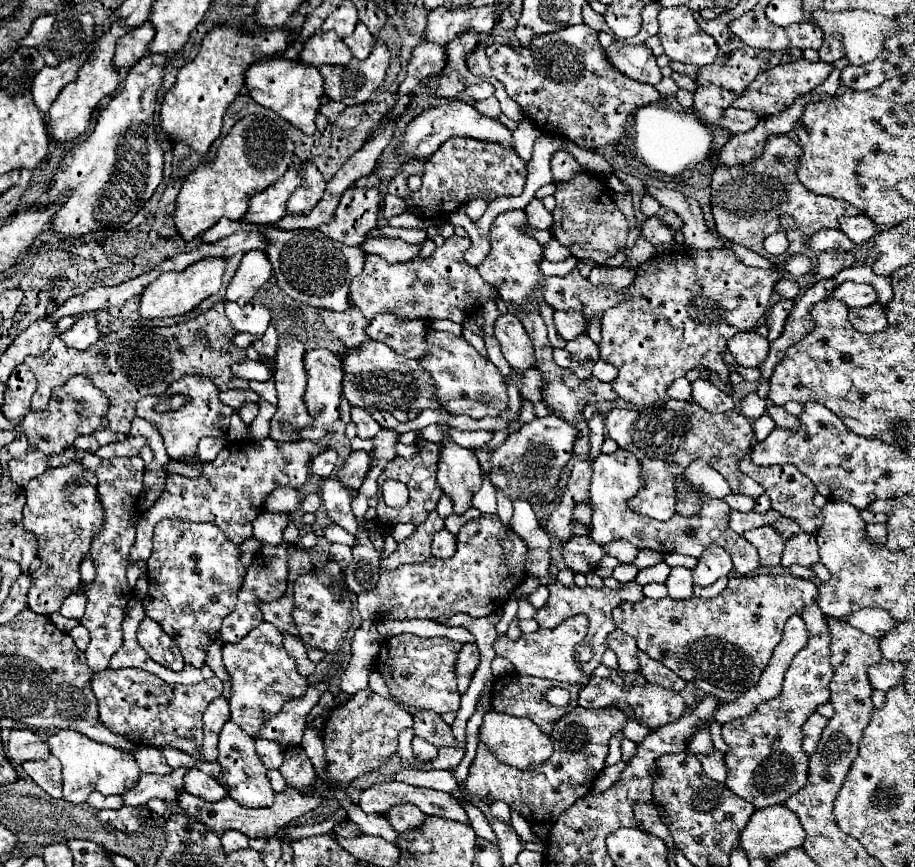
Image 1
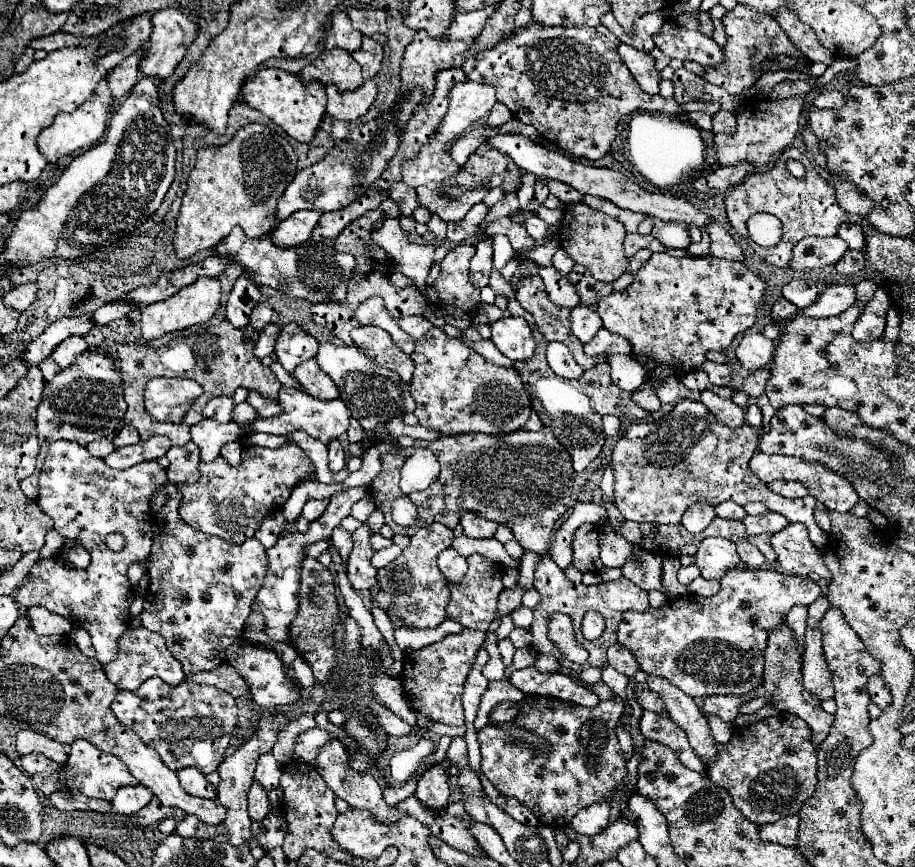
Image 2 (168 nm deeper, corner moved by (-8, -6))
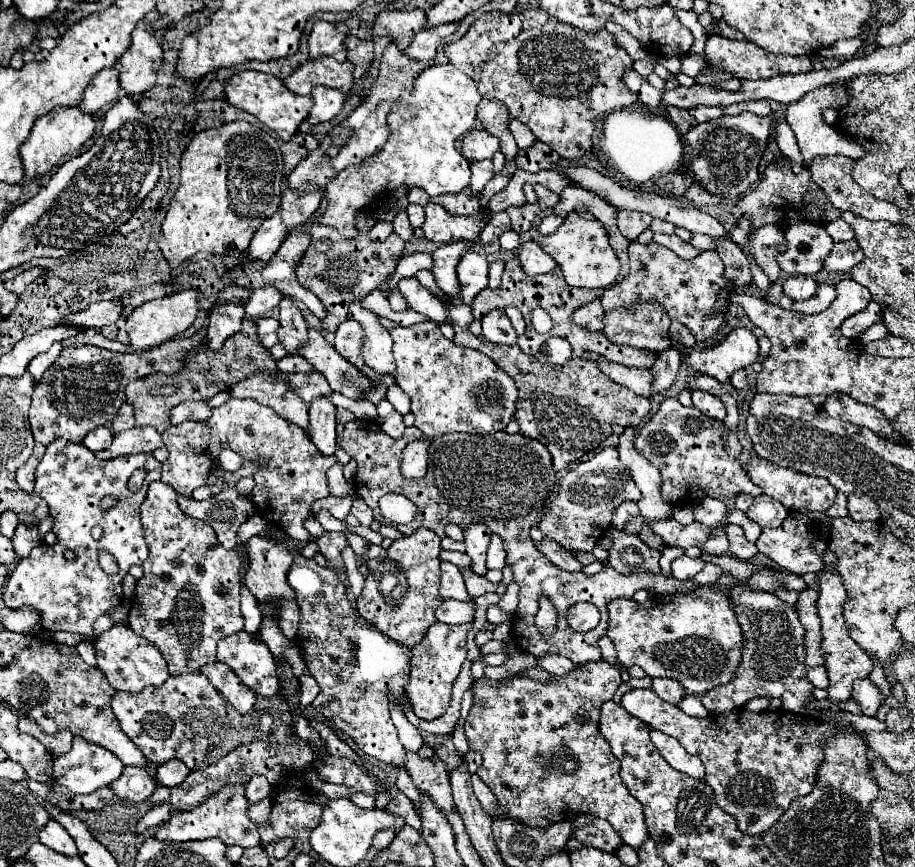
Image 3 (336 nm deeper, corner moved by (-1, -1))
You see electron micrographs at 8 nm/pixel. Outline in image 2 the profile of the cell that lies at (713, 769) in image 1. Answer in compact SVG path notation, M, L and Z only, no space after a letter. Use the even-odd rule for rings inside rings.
M654 674L648 676L646 684L664 700L668 714L682 730L686 730L692 750L700 760L704 760L704 766L708 768L708 764L716 760L716 740L694 698L690 698L680 688L672 686L668 680Z

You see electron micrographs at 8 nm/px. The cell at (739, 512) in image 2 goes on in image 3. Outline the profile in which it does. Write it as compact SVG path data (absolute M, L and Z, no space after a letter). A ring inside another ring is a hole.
M705 497L705 501L697 501L693 505L693 517L697 523L707 525L709 529L715 529L719 523L725 521L727 517L727 507L723 501L713 499L713 497Z

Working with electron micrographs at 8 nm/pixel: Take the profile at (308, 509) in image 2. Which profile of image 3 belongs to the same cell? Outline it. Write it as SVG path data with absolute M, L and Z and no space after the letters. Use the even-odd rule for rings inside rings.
M229 399L221 407L213 409L205 423L185 421L169 427L161 437L169 451L169 457L163 463L161 481L171 485L179 495L191 497L197 487L207 483L209 473L217 465L221 447L227 445L239 453L243 461L261 461L261 469L253 475L255 487L251 493L257 513L279 525L297 541L311 539L303 521L309 517L311 503L329 495L325 473L333 463L337 463L337 459L323 457L299 425L285 421L273 409L259 405L253 399Z

